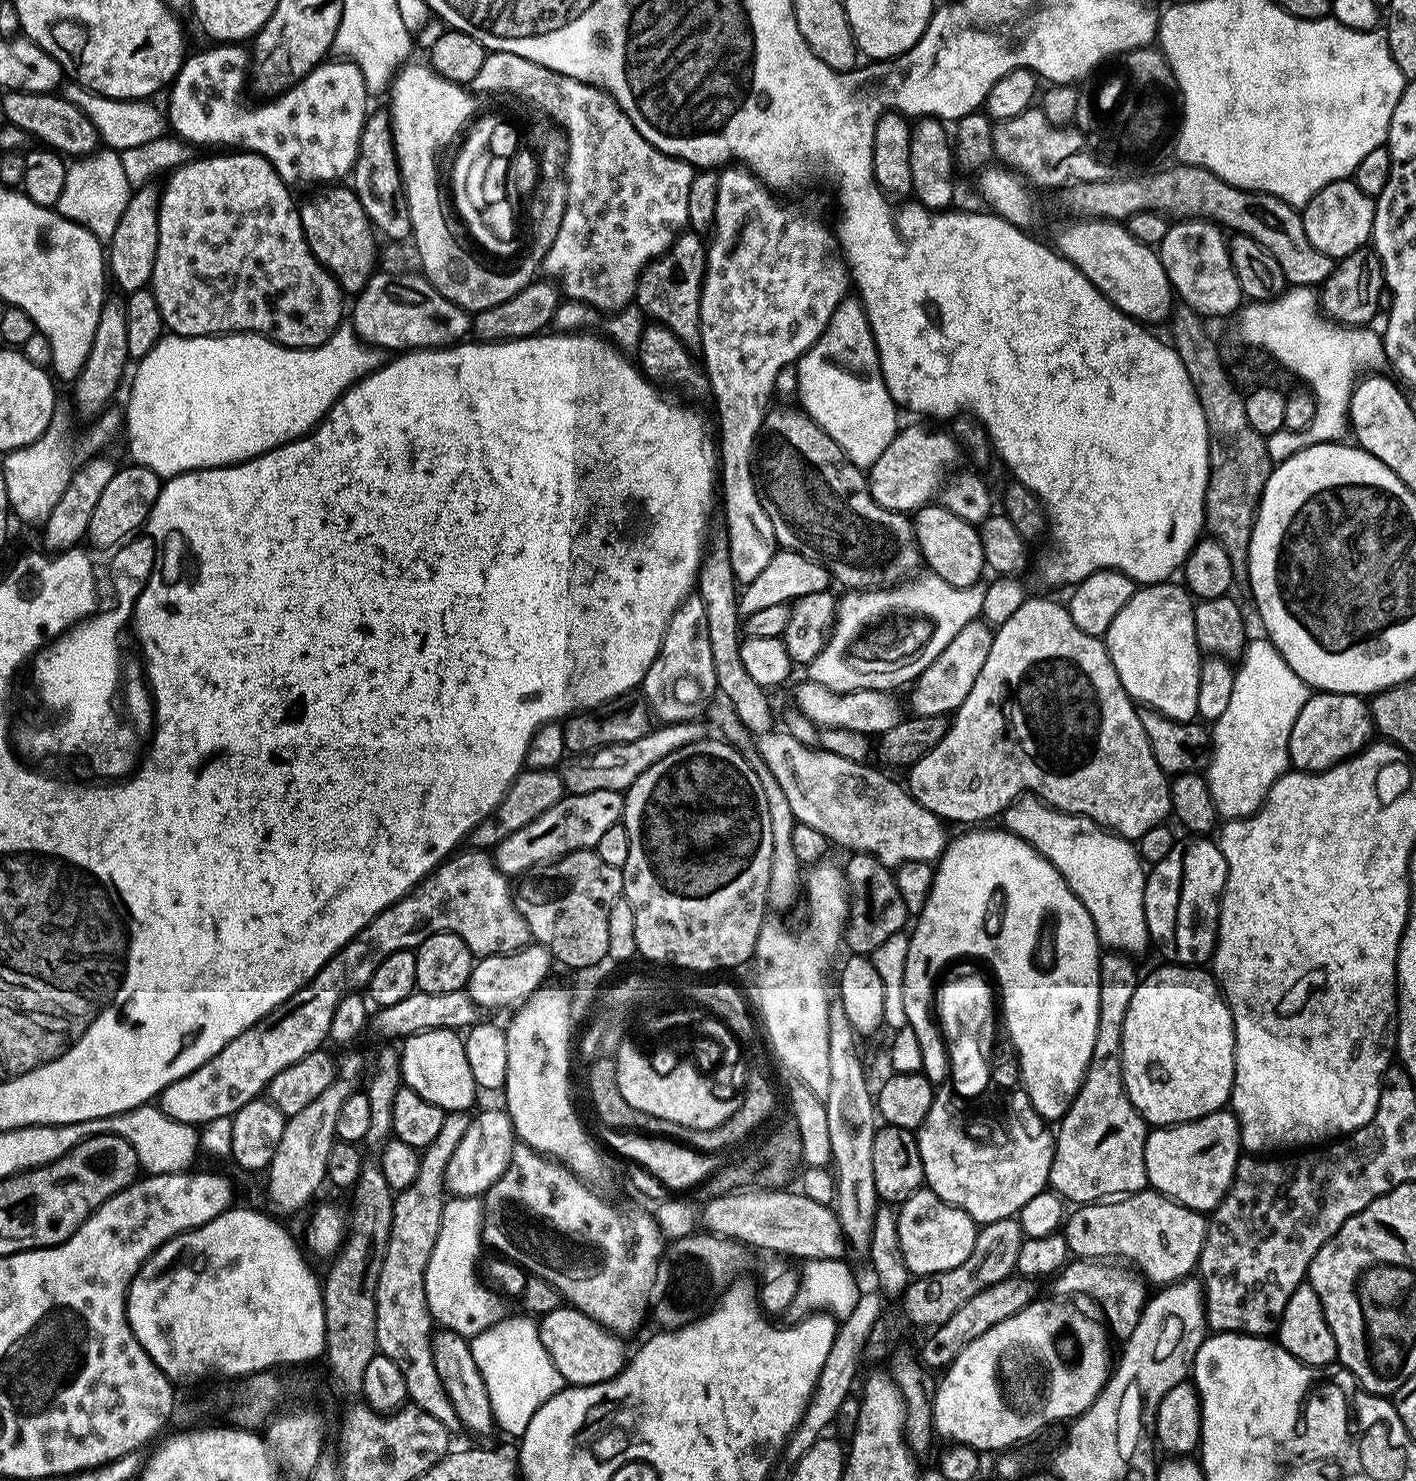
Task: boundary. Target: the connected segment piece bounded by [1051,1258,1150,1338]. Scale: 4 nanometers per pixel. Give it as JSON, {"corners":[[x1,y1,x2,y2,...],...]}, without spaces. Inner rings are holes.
{"corners":[[1073,1259,1065,1264,1059,1275,1051,1281,1052,1292,1056,1295,1053,1297,1063,1298,1080,1306,1084,1306,1087,1300,1093,1300,1104,1315,1102,1320,1107,1331,1113,1337,1116,1335,1120,1336,1119,1338,1127,1338,1134,1330,1134,1326,1138,1326,1140,1315,1144,1313,1144,1306,1150,1299,1150,1292,1144,1289,1145,1281,1135,1271,1127,1267,1103,1268,1104,1266,1100,1262]]}

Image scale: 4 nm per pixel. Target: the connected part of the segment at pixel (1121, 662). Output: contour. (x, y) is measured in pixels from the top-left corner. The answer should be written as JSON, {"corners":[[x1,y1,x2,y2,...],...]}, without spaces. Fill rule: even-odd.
{"corners":[[1161,582,1137,587,1136,593,1110,622,1106,643,1118,678,1137,705,1152,708,1172,720,1192,722,1198,716,1198,670,1202,653,1194,634,1194,604,1183,583]]}

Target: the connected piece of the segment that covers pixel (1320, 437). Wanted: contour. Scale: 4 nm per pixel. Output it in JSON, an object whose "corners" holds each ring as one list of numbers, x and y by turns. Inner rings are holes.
{"corners":[[1295,286,1289,287,1276,300,1245,303,1235,320,1242,343,1269,352,1282,367,1297,372,1316,397,1310,426,1300,432,1281,430,1266,438,1273,465,1281,464,1303,448,1343,441,1350,428,1348,403,1352,397,1353,381,1358,376,1356,371,1360,364,1376,364,1385,359,1381,333,1371,332,1368,326,1345,326,1329,320,1322,313,1317,289]]}

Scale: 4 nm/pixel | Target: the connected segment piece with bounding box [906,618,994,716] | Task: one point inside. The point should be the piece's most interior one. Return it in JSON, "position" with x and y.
{"position":[942,687]}

